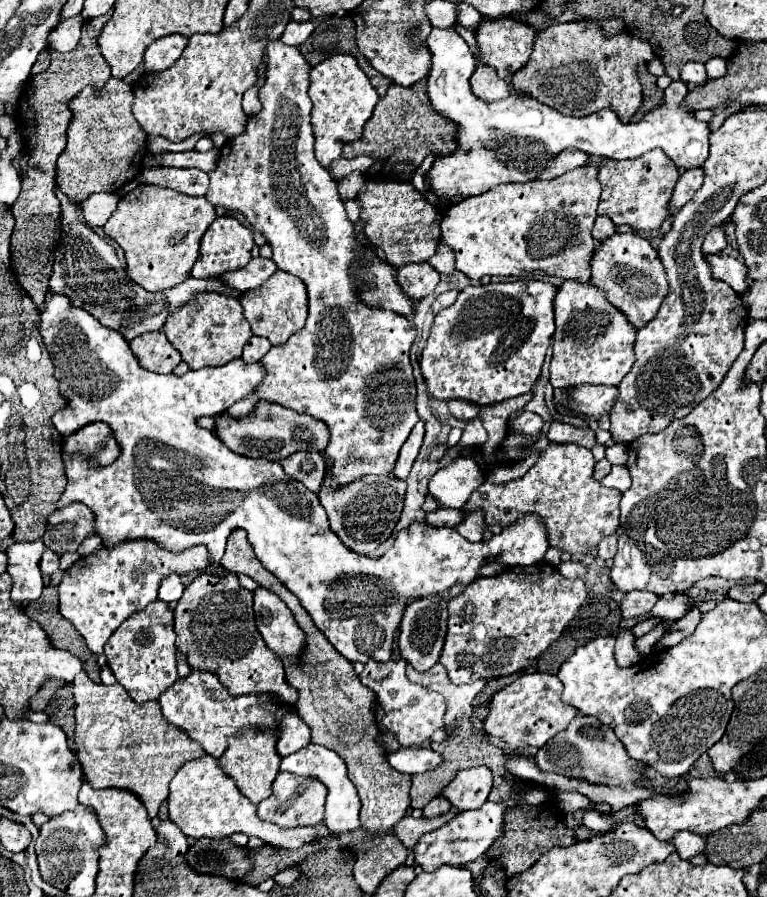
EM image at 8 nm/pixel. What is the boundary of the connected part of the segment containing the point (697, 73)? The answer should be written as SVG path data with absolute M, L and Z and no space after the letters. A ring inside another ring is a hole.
M685 63L681 67L681 77L683 83L693 83L693 85L705 85L707 81L707 73L705 73L705 65L703 63Z

